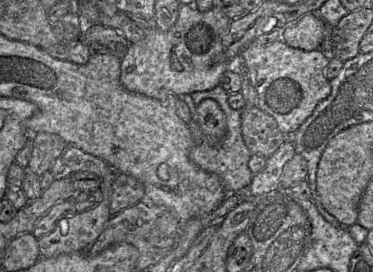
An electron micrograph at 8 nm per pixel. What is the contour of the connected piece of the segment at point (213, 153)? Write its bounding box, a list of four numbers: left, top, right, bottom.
[188,86,254,193]

